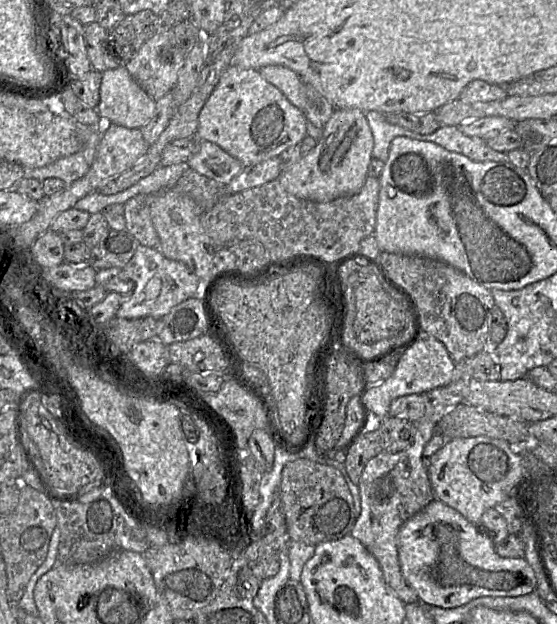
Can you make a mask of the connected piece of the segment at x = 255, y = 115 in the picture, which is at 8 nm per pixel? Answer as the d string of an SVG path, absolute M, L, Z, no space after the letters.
M229 65L206 100L198 116L196 136L210 141L249 166L279 156L287 148L300 143L307 135L307 120L302 110L294 106L274 85L266 81L259 70Z

